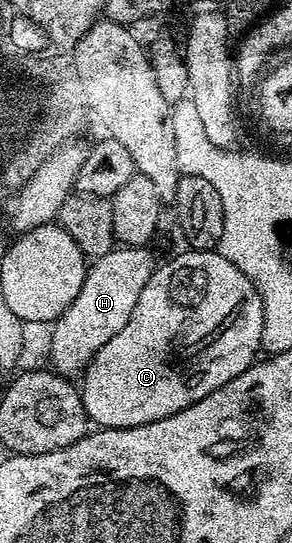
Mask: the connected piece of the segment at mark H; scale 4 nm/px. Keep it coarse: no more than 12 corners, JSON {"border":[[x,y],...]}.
{"border":[[143,248],[87,266],[52,324],[48,363],[81,376],[128,325],[150,279]]}

